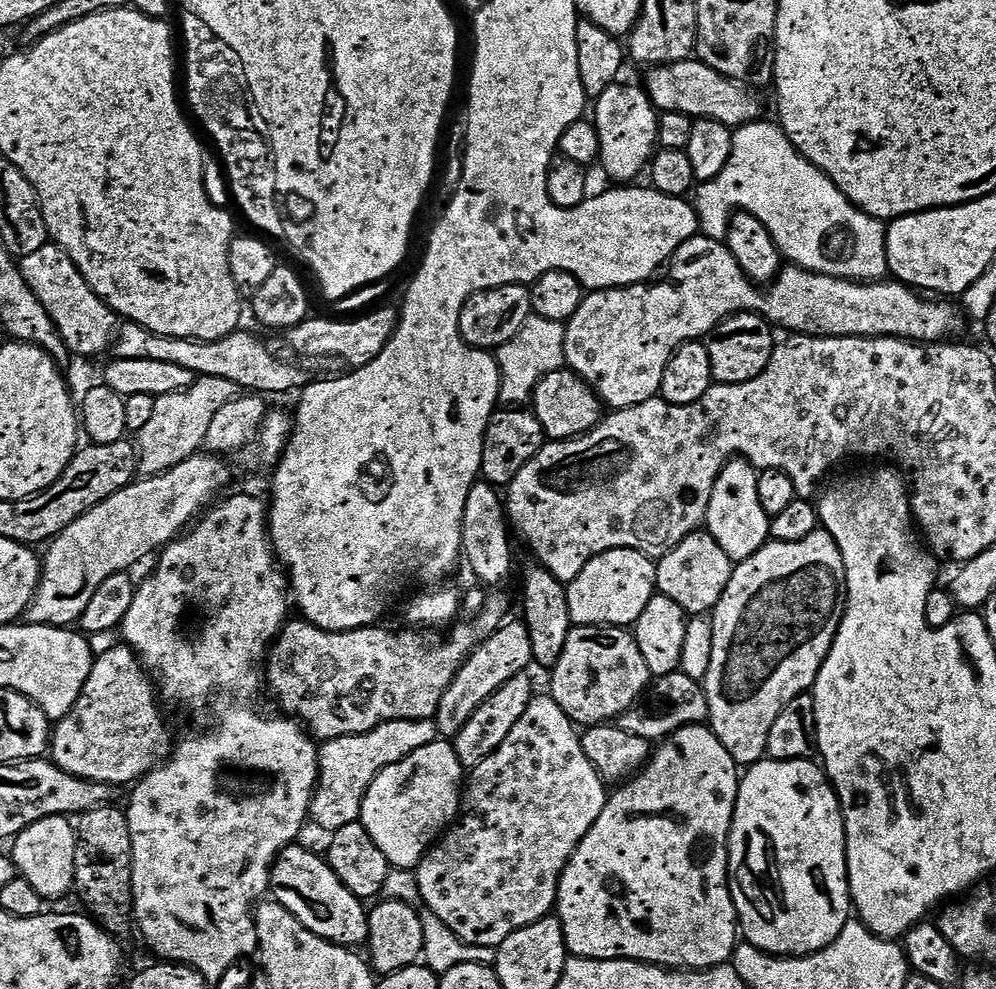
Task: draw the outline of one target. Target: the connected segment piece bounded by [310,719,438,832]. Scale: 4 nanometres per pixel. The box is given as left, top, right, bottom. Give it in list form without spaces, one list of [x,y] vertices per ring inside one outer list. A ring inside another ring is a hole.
[[[433,719],[392,720],[374,731],[358,736],[343,736],[321,745],[318,754],[320,774],[317,792],[312,798],[311,821],[326,832],[338,832],[359,821],[365,794],[375,783],[378,770],[422,748],[427,749],[438,733]]]

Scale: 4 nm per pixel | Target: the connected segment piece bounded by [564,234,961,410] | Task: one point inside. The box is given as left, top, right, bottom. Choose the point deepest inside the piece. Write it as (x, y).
(619, 340)

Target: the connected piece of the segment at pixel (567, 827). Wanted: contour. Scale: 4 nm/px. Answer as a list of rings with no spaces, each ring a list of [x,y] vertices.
[[[537,695],[530,702],[530,706],[526,710],[526,714],[522,714],[522,718],[518,720],[514,726],[514,730],[510,732],[506,738],[506,742],[496,751],[500,755],[500,760],[522,760],[526,766],[526,774],[524,778],[524,788],[526,788],[526,820],[518,820],[518,854],[510,854],[510,876],[504,876],[504,870],[500,870],[500,876],[444,876],[444,860],[450,858],[452,854],[452,846],[456,846],[456,842],[445,842],[450,840],[450,836],[442,840],[439,844],[439,851],[431,856],[427,864],[419,864],[415,869],[416,884],[420,887],[420,896],[424,899],[423,907],[427,911],[432,912],[441,920],[446,927],[455,934],[464,944],[469,944],[472,948],[487,950],[487,948],[499,949],[501,946],[507,945],[511,941],[512,935],[518,930],[522,930],[526,926],[530,926],[534,922],[545,919],[556,907],[556,895],[560,889],[560,875],[564,872],[564,867],[567,866],[572,855],[576,852],[576,847],[580,845],[586,838],[586,834],[594,826],[594,822],[598,822],[598,818],[602,814],[602,810],[608,806],[609,793],[604,792],[606,789],[606,781],[598,774],[598,770],[594,770],[594,766],[590,762],[590,758],[586,758],[586,750],[582,743],[581,733],[578,731],[577,725],[572,723],[572,719],[568,717],[558,706],[558,702],[553,700],[551,695]]]

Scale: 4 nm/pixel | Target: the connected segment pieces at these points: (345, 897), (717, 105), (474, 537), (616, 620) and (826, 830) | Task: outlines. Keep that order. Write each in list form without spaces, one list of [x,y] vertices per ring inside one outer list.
[[[301,846],[287,849],[272,865],[270,896],[281,904],[305,932],[337,946],[363,945],[368,939],[368,917],[365,905],[334,874],[323,855],[315,856]]]
[[[689,58],[676,64],[661,64],[653,67],[648,76],[646,91],[660,112],[681,112],[693,118],[721,120],[727,128],[733,130],[742,124],[759,121],[760,104],[752,93],[744,90],[743,83],[726,78],[715,72],[710,66],[701,64],[699,59]]]
[[[477,482],[466,494],[466,510],[462,518],[463,559],[468,568],[484,584],[500,584],[512,572],[512,544],[508,541],[510,521],[506,504],[495,487],[487,482]]]
[[[615,548],[594,557],[567,585],[568,609],[573,625],[627,629],[646,610],[656,587],[656,564],[633,548]]]
[[[765,758],[751,765],[743,773],[740,789],[736,795],[736,809],[732,815],[732,830],[728,833],[728,886],[732,890],[732,901],[736,907],[739,931],[747,943],[758,950],[779,958],[803,958],[814,956],[829,948],[850,922],[848,911],[853,911],[852,891],[848,889],[848,839],[844,833],[844,814],[840,811],[840,799],[832,787],[823,767],[807,760],[774,760]]]

